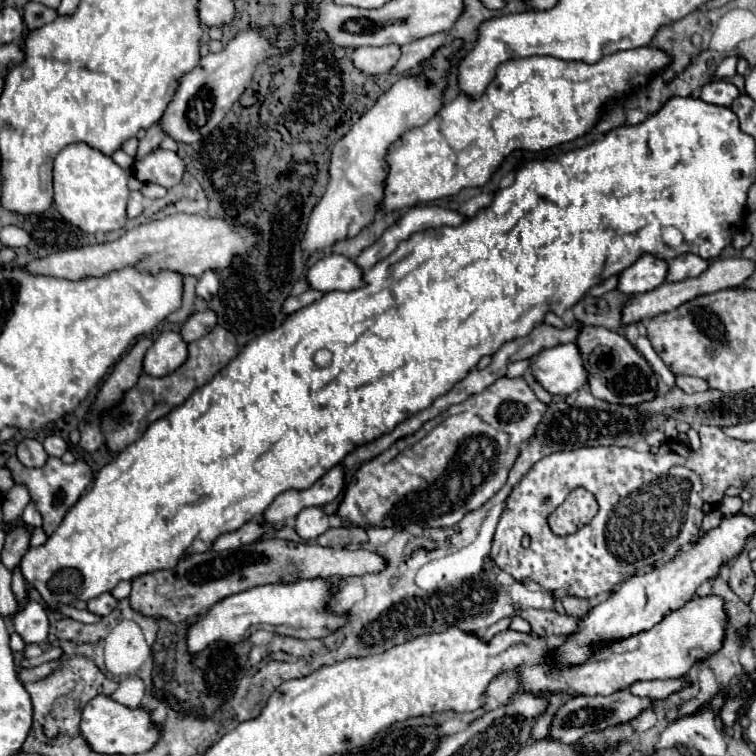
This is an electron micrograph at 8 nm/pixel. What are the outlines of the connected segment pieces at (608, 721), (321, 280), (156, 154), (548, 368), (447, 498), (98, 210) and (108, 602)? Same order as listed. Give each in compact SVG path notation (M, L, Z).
M627 690L609 694L609 696L577 696L577 698L571 698L569 702L565 702L555 712L547 738L563 742L563 744L573 744L587 732L597 732L597 730L603 730L603 728L613 726L613 724L629 722L631 718L641 714L649 706L649 702L651 702L651 698L639 698L639 696L629 694Z
M331 254L321 258L307 274L309 286L321 292L333 290L355 290L363 286L363 270L347 256Z
M153 150L141 162L135 162L133 174L141 182L155 182L165 188L173 188L181 182L185 172L185 162L177 152Z
M575 344L547 348L533 356L531 372L553 396L569 396L587 386L587 370Z
M497 378L481 394L473 394L461 404L451 406L435 420L423 424L425 434L417 440L401 438L383 454L367 460L355 472L339 506L339 518L353 524L373 524L403 528L407 524L453 526L467 512L483 506L507 480L511 466L519 456L519 448L535 434L535 426L547 412L547 404L539 402L523 378Z
M75 142L65 146L55 158L53 204L67 222L79 226L87 234L121 230L127 222L125 216L125 206L129 196L127 180L129 172L119 164L115 164L111 156L105 156L103 152L85 142Z
M101 594L101 596L97 596L97 598L93 598L93 600L87 602L87 610L95 612L99 616L111 614L113 608L117 608L117 600L111 594Z

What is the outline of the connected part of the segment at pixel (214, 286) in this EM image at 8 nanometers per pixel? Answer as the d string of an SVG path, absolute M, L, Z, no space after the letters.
M207 270L207 274L203 274L199 278L195 290L197 290L197 296L201 296L205 300L211 300L217 294L217 290L219 290L219 280L217 280L215 272L213 270Z

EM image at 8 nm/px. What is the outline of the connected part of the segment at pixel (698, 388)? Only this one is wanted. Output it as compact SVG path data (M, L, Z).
M677 376L677 386L681 390L685 390L687 394L693 394L693 392L705 392L709 386L707 382L703 382L701 378L691 378L691 376Z

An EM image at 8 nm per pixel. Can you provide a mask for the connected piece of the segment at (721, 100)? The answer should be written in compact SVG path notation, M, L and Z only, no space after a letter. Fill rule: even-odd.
M713 80L707 84L707 102L717 106L731 106L733 98L739 94L739 90L729 84L727 80Z

